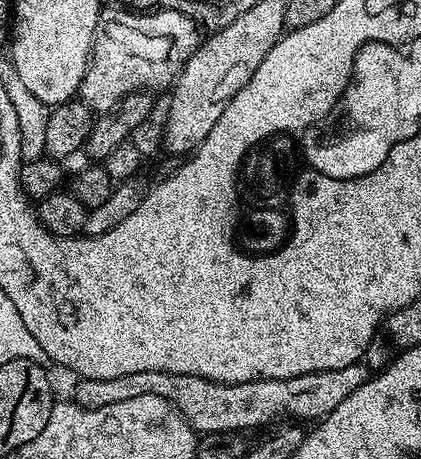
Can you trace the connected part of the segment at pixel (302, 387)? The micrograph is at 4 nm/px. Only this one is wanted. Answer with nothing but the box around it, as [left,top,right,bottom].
[75,363,370,434]

